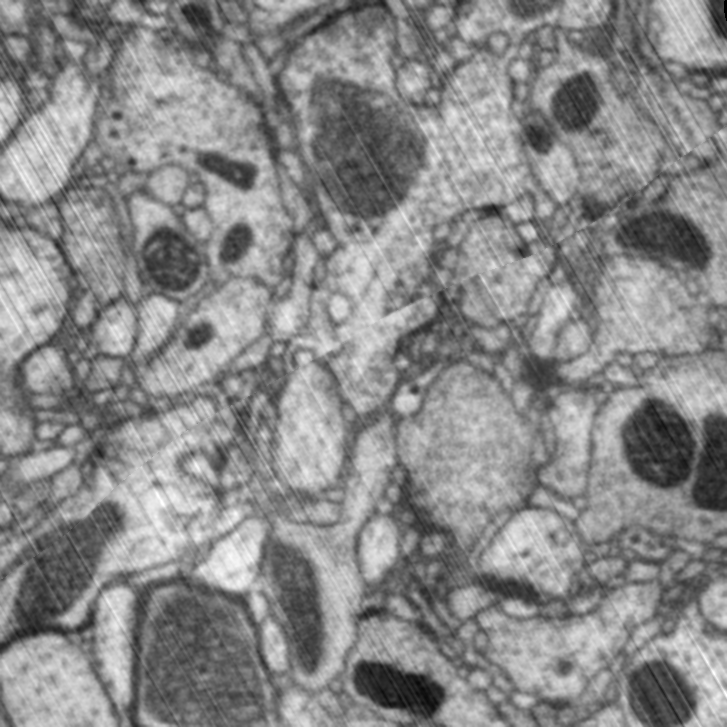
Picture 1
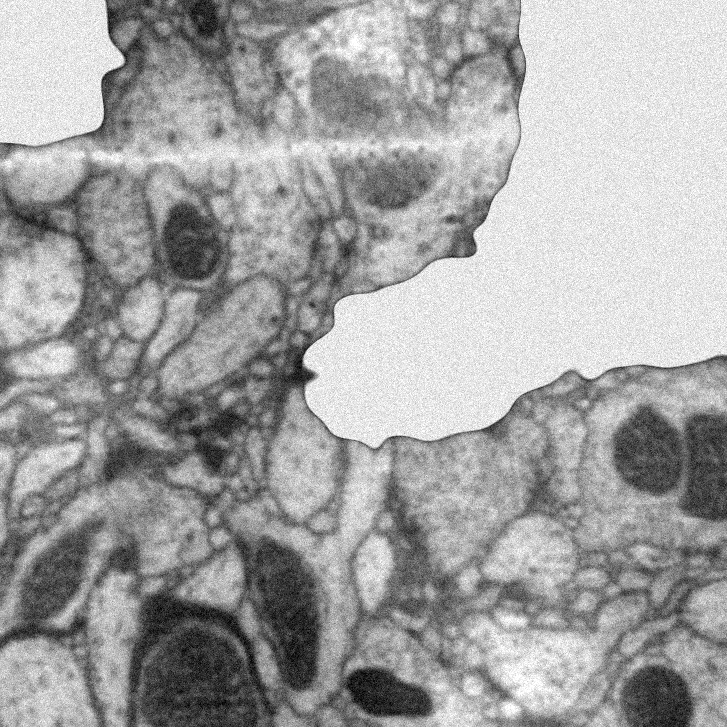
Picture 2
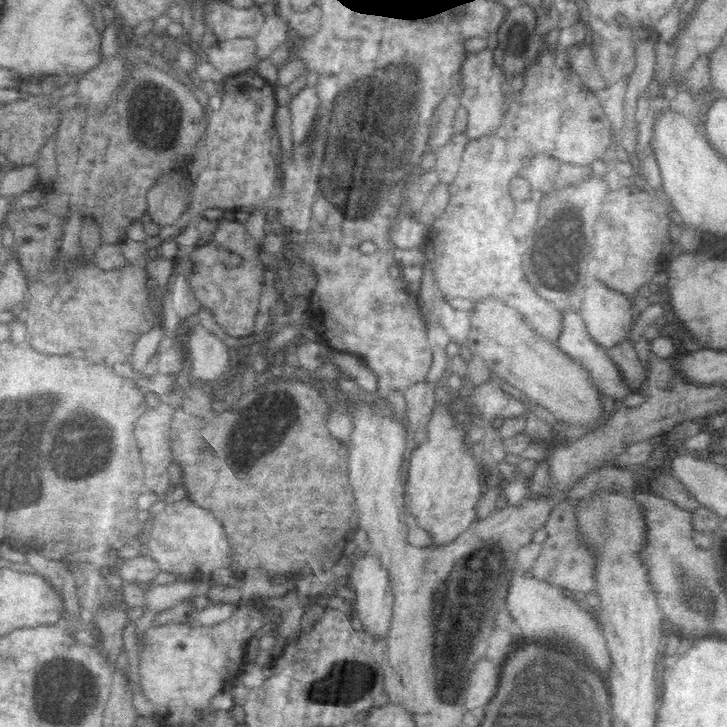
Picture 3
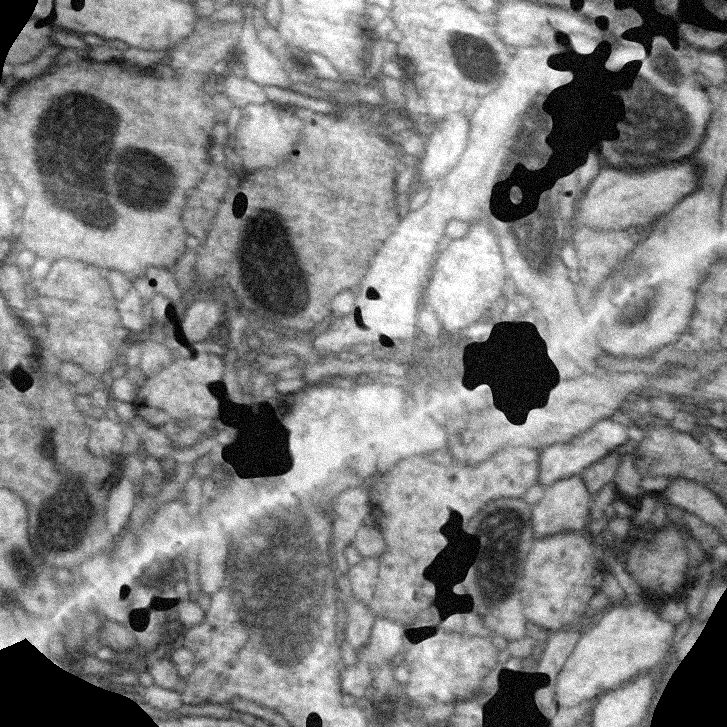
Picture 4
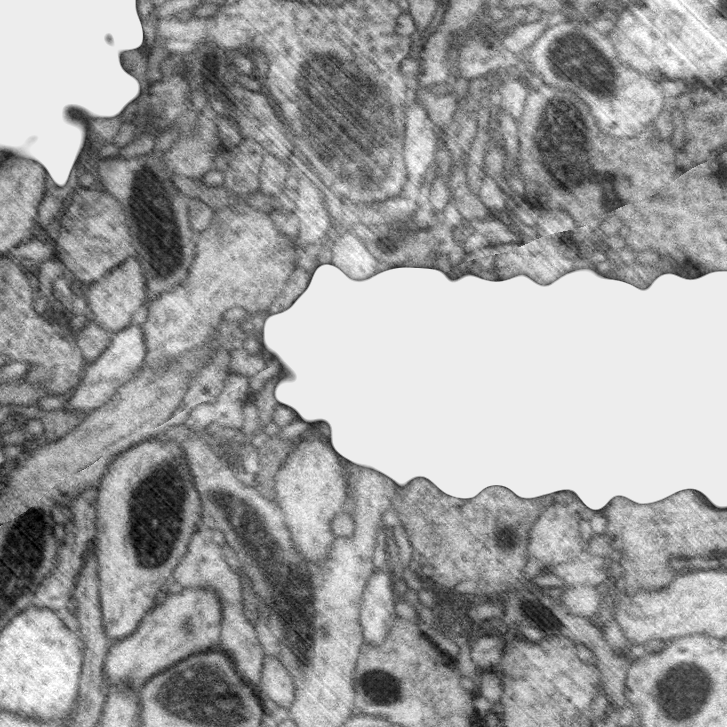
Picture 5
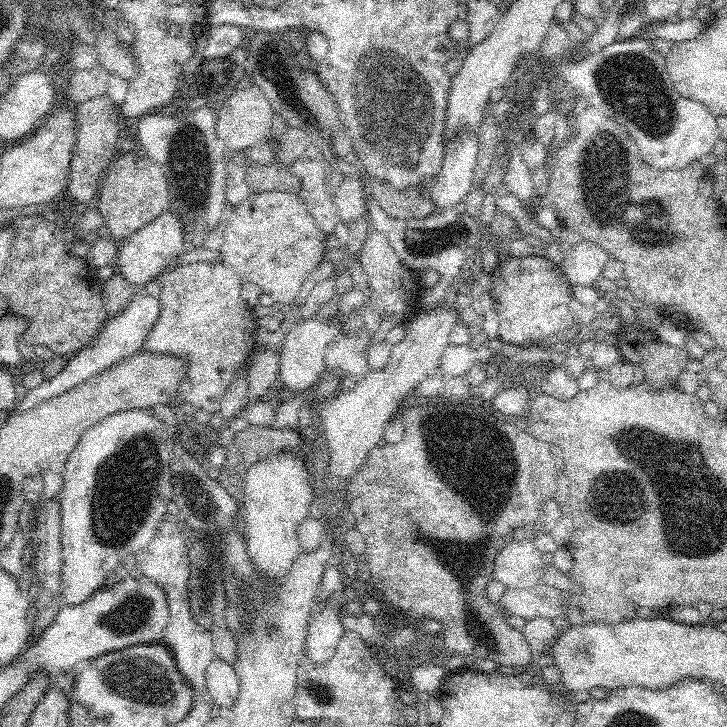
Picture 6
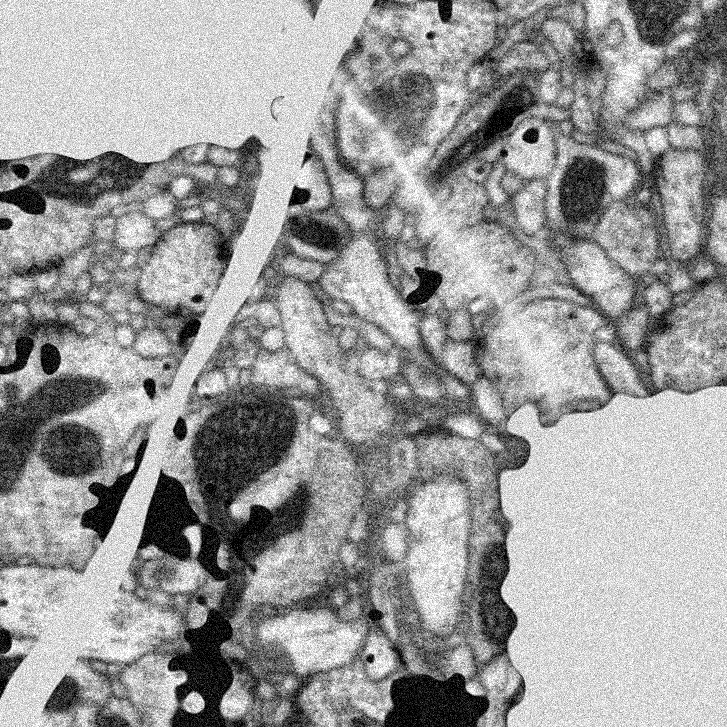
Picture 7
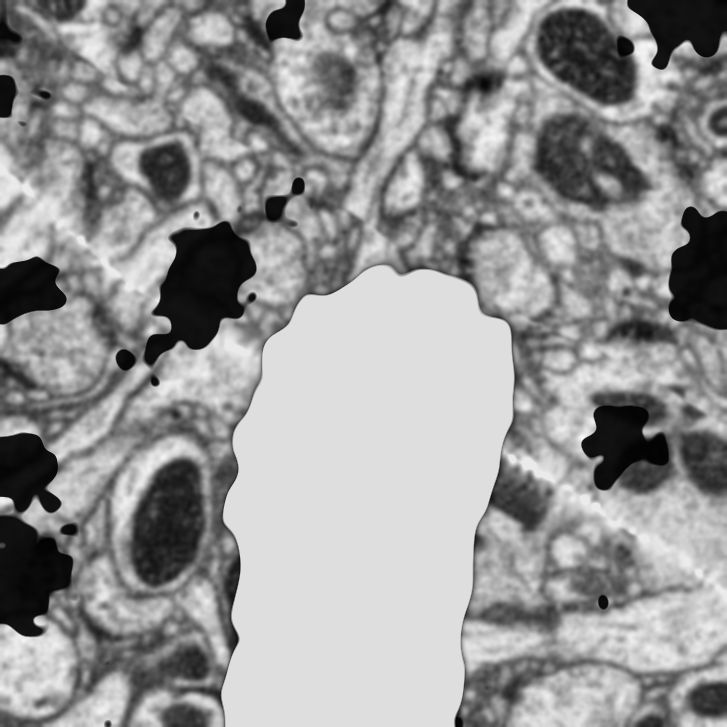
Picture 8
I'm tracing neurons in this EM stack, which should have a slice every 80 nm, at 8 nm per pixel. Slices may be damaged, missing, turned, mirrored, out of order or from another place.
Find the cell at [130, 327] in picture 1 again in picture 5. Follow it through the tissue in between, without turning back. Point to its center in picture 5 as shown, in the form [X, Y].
[112, 301]

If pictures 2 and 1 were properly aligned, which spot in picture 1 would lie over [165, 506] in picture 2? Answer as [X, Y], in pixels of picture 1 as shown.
[171, 499]

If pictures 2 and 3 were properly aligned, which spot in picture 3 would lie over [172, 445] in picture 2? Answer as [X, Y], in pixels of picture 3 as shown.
[574, 458]

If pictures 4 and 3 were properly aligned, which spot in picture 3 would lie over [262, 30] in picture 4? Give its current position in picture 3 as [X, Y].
[140, 632]

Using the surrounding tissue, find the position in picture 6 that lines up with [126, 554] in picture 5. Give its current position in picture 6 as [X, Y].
[87, 528]

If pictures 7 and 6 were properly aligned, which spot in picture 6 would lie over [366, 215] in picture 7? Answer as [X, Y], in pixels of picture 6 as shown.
[388, 218]

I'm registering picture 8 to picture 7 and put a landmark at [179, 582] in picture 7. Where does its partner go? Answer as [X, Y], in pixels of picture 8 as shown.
[574, 595]

